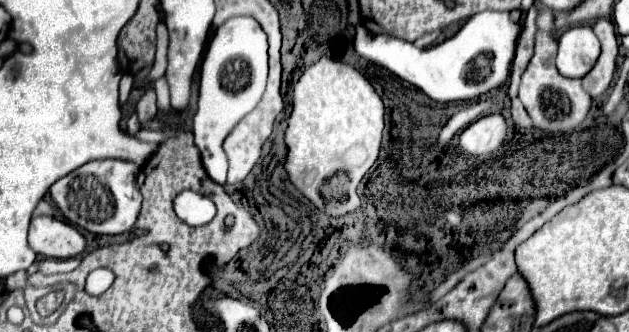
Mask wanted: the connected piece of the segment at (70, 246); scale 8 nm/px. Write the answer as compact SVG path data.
M34 216L28 230L30 248L48 258L74 258L86 248L86 238L80 230L52 216Z

